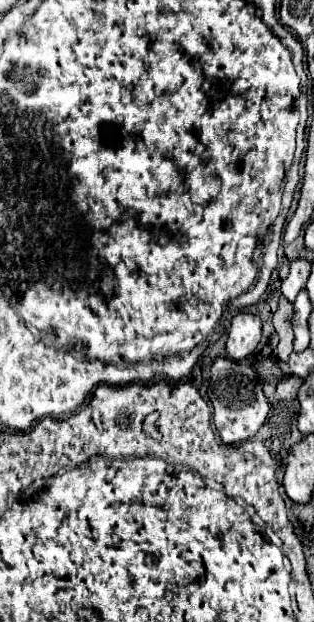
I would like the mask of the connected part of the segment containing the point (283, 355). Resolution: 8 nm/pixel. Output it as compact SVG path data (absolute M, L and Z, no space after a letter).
M281 296L279 298L279 308L273 316L273 326L279 334L279 344L277 344L277 352L279 358L283 362L289 360L289 354L293 352L293 328L291 328L291 320L293 320L293 304Z

